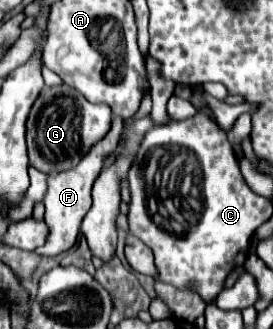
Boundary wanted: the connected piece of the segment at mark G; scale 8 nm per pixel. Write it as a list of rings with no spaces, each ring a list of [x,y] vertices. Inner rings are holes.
[[[65,84],[47,88],[45,92],[39,94],[27,118],[27,150],[29,150],[31,166],[45,174],[57,174],[63,170],[71,170],[91,150],[93,142],[99,142],[109,132],[109,122],[111,122],[111,110],[107,104],[91,104],[77,90]]]

